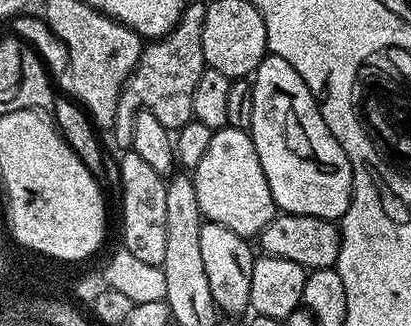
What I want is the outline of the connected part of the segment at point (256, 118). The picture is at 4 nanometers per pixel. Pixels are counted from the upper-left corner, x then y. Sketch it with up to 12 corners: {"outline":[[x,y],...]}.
{"outline":[[286,60],[248,131],[279,213],[341,221],[354,167]]}

